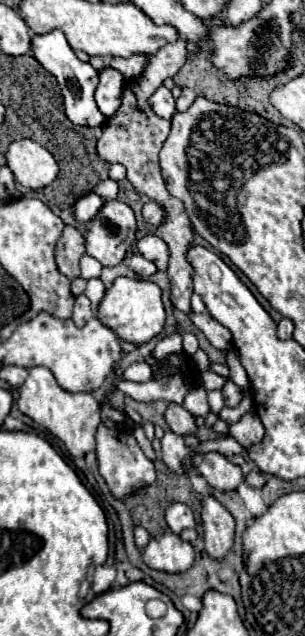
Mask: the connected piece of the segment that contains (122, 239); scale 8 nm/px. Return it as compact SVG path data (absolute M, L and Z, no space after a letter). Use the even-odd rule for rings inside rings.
M106 201L96 219L88 223L86 255L104 267L116 267L136 237L134 211L122 201Z

